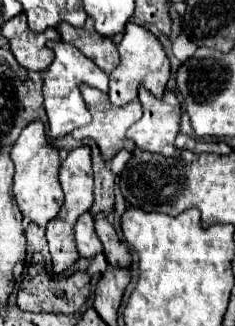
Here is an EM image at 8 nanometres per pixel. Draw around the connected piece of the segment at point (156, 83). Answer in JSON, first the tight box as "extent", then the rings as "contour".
{"extent":[109,22,169,106],"contour":[[[129,22],[125,26],[125,34],[123,34],[123,40],[119,42],[119,66],[109,74],[109,100],[117,106],[123,106],[131,100],[137,98],[137,88],[139,86],[145,86],[153,96],[161,98],[163,96],[163,90],[165,90],[165,84],[169,80],[169,58],[165,56],[165,50],[161,46],[161,42],[145,28]]]}

